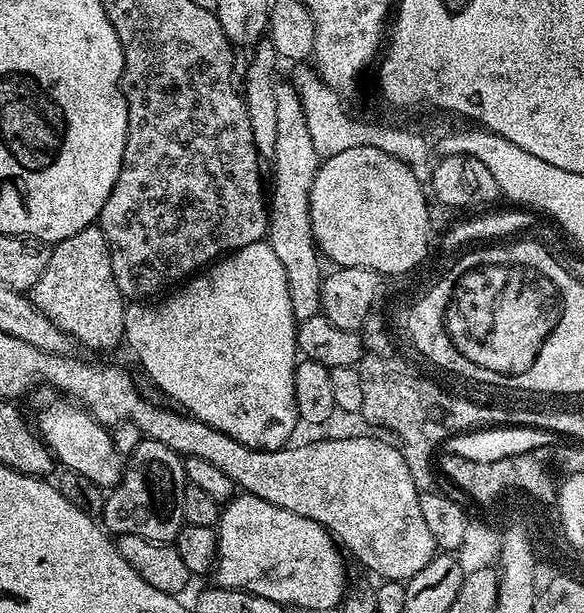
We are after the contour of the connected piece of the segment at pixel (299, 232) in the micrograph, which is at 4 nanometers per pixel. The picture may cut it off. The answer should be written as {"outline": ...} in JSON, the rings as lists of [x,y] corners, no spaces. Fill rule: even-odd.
{"outline":[[[284,98],[279,99],[277,108],[278,134],[276,152],[272,159],[275,168],[274,186],[270,188],[270,224],[267,226],[266,240],[284,267],[293,314],[298,321],[302,321],[321,311],[319,298],[322,295],[324,269],[320,266],[321,257],[311,230],[311,186],[320,165],[320,156],[312,144],[297,101],[286,102]]]}

